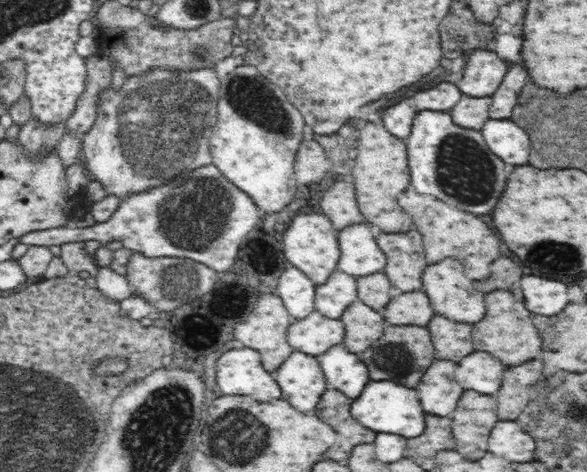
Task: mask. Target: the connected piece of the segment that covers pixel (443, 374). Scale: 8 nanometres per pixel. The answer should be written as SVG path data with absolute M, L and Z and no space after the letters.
M435 358L422 375L417 392L424 412L449 417L458 408L464 387L456 380L457 363Z

